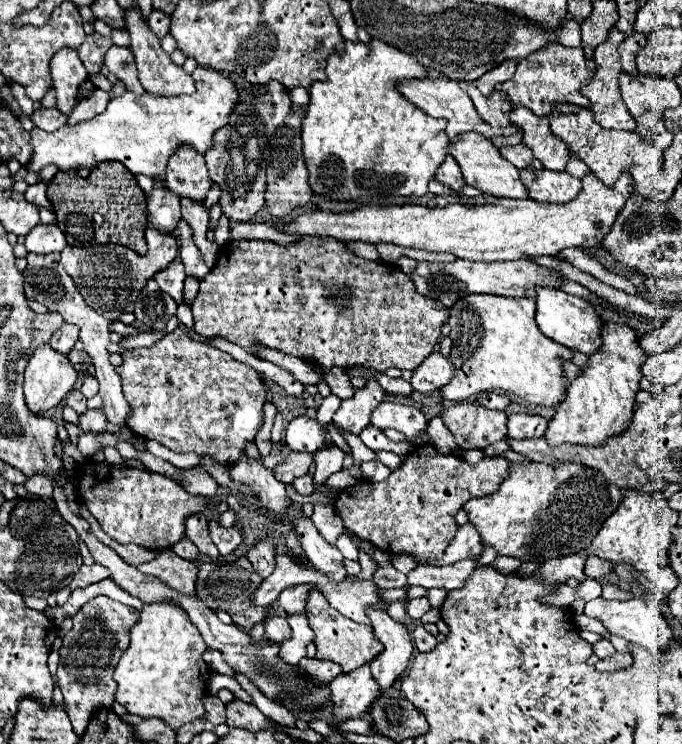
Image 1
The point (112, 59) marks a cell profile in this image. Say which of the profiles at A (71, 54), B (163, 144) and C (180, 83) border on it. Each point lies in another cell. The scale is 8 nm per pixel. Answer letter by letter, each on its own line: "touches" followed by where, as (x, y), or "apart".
A: apart
B: touches (134, 92)
C: touches (137, 69)

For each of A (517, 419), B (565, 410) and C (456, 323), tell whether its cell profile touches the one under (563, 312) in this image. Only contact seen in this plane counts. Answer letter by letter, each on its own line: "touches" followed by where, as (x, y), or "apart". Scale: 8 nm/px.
A: apart
B: touches (601, 340)
C: touches (543, 333)

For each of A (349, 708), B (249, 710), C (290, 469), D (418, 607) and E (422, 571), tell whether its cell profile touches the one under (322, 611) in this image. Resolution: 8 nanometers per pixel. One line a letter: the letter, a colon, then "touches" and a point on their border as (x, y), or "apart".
A: touches (355, 667)
B: apart
C: apart
D: apart
E: apart

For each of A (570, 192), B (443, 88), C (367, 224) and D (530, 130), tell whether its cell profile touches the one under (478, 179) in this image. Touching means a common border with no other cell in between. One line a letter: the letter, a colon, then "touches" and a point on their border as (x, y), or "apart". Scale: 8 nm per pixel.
A: touches (523, 183)
B: touches (472, 131)
C: touches (512, 198)
D: apart

